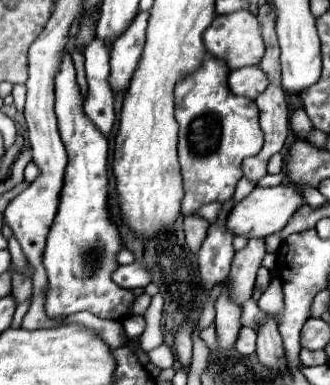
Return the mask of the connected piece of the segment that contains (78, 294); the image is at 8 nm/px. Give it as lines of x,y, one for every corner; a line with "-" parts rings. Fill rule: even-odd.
65,51
59,73
55,75
55,113
61,139
69,153
69,165
65,171
59,213
53,221
43,253
43,265
49,277
45,311
49,319
89,311
101,319
123,321
129,317
129,305
135,295
111,281
111,273
117,267
115,253
123,245
107,209
107,137
87,121
83,101
85,97
75,81
71,55

